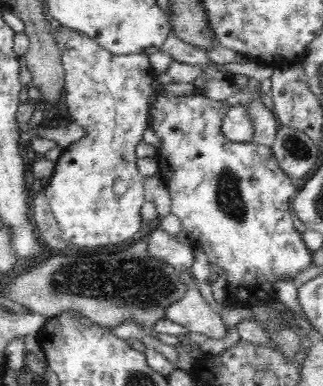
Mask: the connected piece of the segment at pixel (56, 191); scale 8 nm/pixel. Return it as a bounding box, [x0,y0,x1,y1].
[44,24,164,248]

